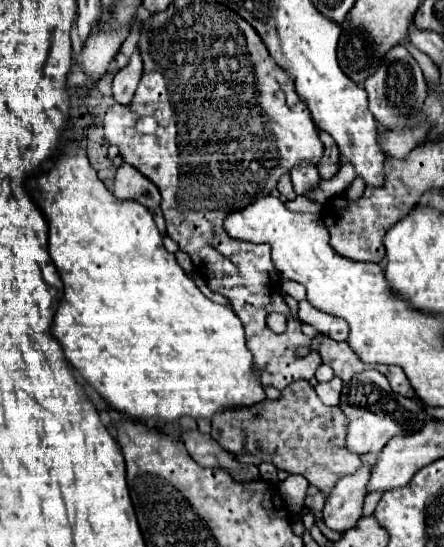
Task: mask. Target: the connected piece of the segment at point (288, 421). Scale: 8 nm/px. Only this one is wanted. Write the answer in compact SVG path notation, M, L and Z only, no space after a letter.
M300 379L290 383L286 389L282 389L280 399L264 399L252 405L250 409L228 409L228 413L220 413L220 417L212 419L210 435L222 447L226 447L238 461L254 463L254 465L260 465L262 461L270 461L278 469L306 477L310 485L316 485L324 495L328 495L340 477L352 475L364 465L360 455L348 453L348 449L344 449L344 433L346 433L344 413L338 407L324 405L316 395L314 387L308 381Z

